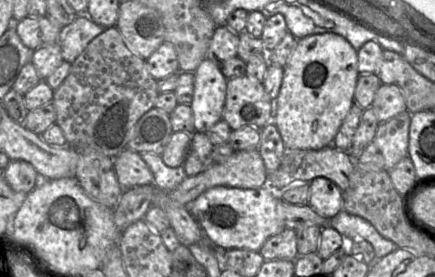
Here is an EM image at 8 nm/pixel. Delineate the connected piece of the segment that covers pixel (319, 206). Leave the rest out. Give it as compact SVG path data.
M318 177L308 183L308 205L321 217L331 219L343 210L343 191L332 181Z

